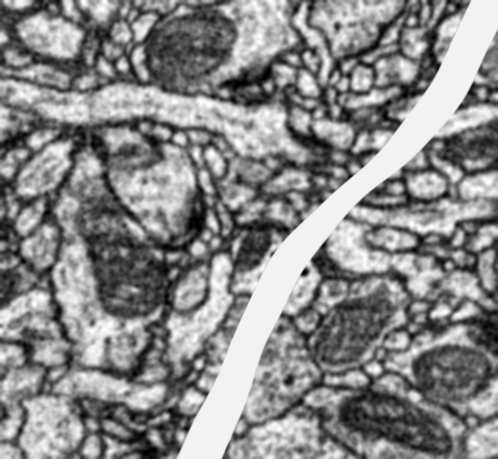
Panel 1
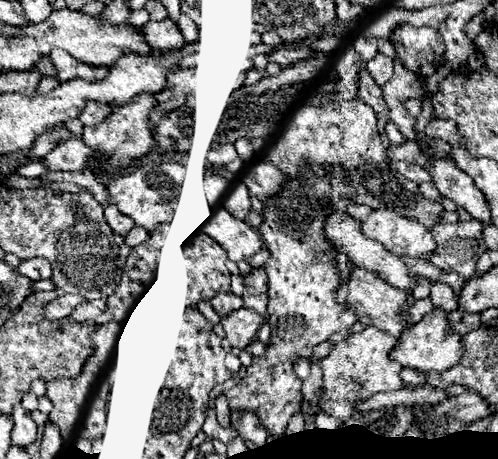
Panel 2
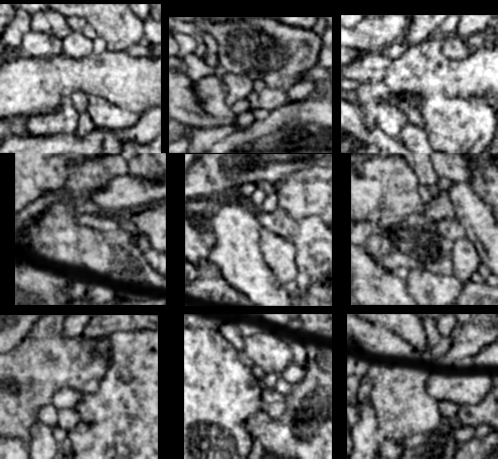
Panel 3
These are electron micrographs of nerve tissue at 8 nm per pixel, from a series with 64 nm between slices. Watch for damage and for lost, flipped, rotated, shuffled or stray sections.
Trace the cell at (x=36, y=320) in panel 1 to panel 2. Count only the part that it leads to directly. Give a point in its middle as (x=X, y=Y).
(x=401, y=236)

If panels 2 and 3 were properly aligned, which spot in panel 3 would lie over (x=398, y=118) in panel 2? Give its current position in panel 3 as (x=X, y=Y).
(x=444, y=182)

